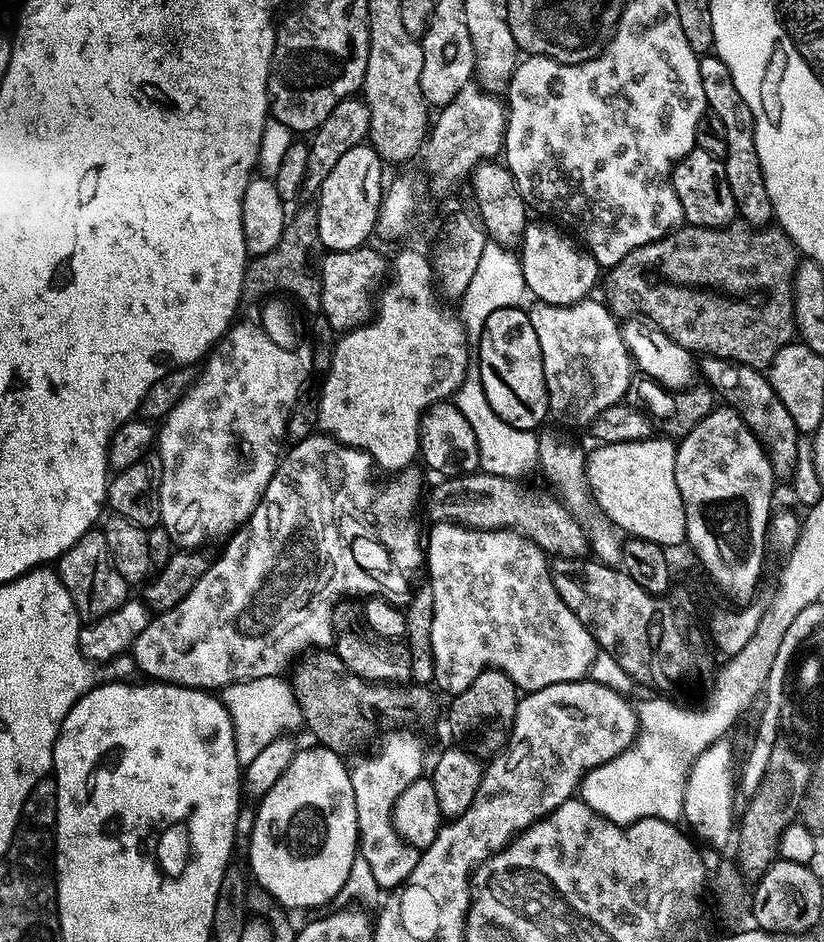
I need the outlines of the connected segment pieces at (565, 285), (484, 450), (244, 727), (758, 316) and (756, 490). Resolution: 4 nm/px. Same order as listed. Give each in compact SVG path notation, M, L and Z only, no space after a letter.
M529 223L518 250L529 293L536 296L541 304L577 304L591 293L588 291L595 284L597 287L602 269L591 252L581 247L571 235L561 231L555 223L540 223L544 224Z
M469 370L464 375L464 381L460 383L460 388L454 397L454 403L458 406L458 410L462 410L462 414L466 414L466 422L470 422L470 426L474 430L474 438L478 438L480 468L485 473L520 478L524 471L537 465L537 433L510 426L506 422L502 422L502 418L498 418L498 414L494 414L494 410L484 393L479 371Z
M283 675L245 680L243 684L229 684L223 689L222 699L234 726L236 753L241 766L254 762L254 757L270 746L270 742L285 734L292 734L296 727L301 727L302 715L296 691Z
M681 226L661 240L638 246L626 254L622 262L607 269L602 280L603 303L617 318L647 318L693 354L767 369L778 350L794 340L796 319L792 316L792 279L796 273L798 249L779 227L768 226L763 230L736 227Z
M731 406L717 407L690 434L676 444L674 475L685 506L688 533L686 544L696 551L695 559L705 568L709 580L732 600L747 602L758 592L756 583L764 568L764 543L769 543L768 526L774 515L772 484L774 477L768 455L760 439L746 426L740 413Z

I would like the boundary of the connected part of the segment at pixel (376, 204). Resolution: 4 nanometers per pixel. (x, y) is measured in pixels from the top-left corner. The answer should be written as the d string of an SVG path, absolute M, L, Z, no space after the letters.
M365 142L346 150L334 170L326 174L318 199L320 205L314 208L318 218L320 240L328 252L341 252L363 248L369 243L368 235L376 232L376 222L380 219L380 206L386 195L384 189L385 161L381 160L371 143Z

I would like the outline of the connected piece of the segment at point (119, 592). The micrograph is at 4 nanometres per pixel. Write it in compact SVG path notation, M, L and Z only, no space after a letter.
M93 530L78 538L78 542L74 542L74 546L70 546L70 550L66 550L60 557L58 571L81 621L91 622L106 618L106 614L118 610L118 606L122 606L130 598L130 585L114 566L110 558L110 546L106 546L103 531Z

